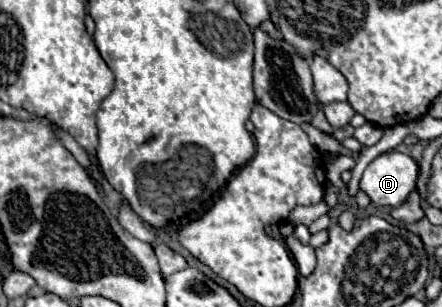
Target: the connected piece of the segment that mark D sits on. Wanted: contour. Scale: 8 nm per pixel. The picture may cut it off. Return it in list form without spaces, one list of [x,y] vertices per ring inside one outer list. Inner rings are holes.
[[[390,150],[368,164],[360,188],[378,206],[400,206],[416,190],[416,180],[416,160],[410,154]]]

